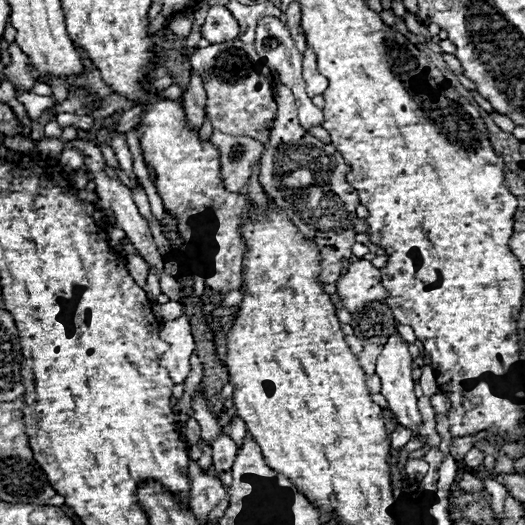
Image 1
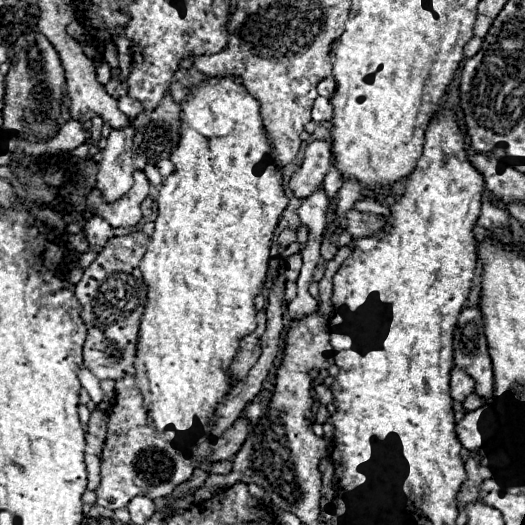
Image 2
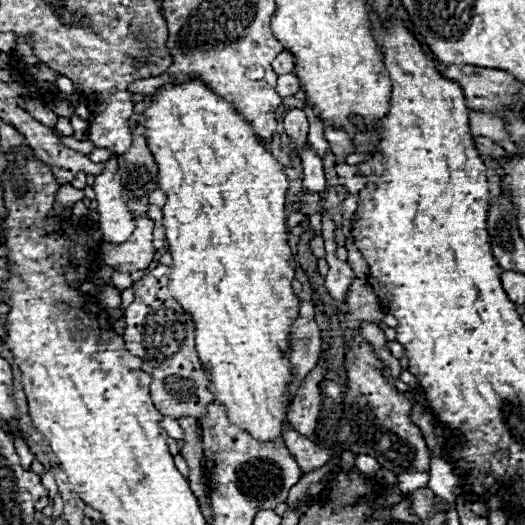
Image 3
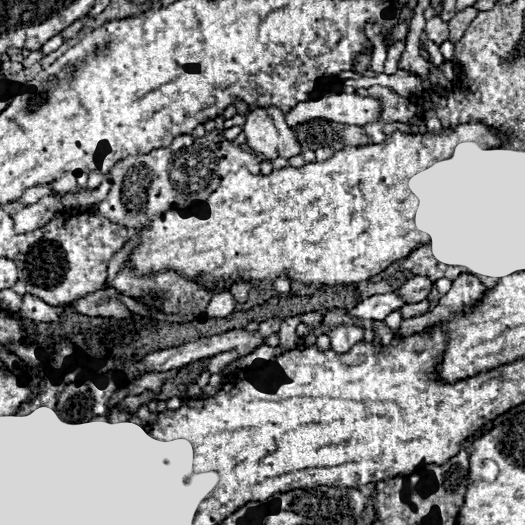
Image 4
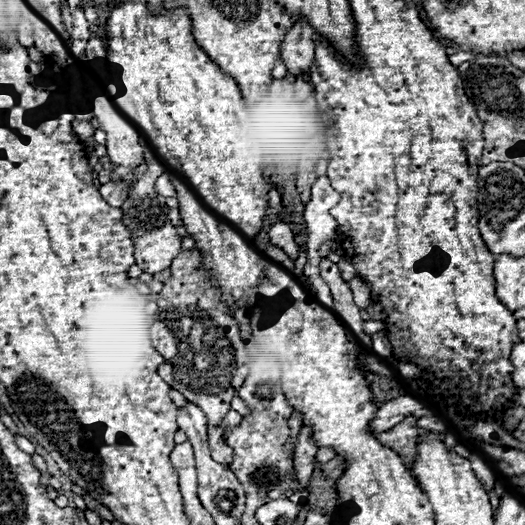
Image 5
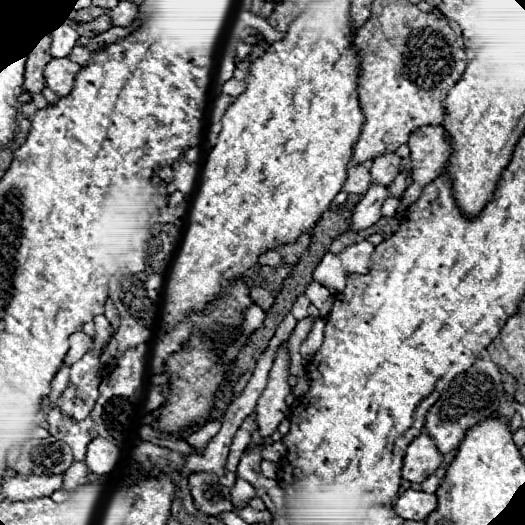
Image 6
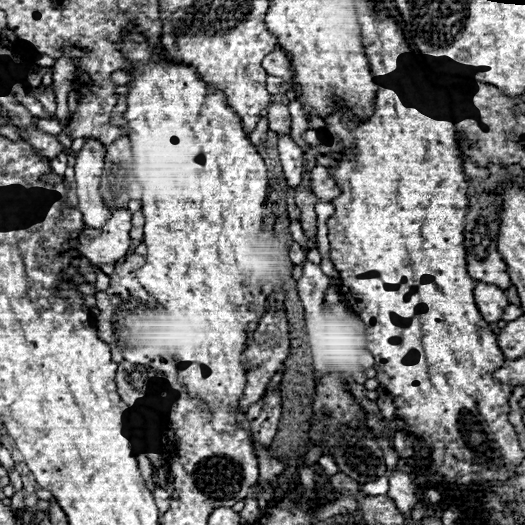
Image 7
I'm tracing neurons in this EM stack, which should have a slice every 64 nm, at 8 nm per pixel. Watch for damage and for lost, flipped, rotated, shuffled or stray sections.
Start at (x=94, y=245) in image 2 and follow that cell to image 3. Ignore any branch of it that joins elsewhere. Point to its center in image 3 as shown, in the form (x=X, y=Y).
(x=121, y=281)

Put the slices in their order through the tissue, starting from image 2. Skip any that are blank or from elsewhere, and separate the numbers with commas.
2, 3, 7, 4, 6, 1, 5

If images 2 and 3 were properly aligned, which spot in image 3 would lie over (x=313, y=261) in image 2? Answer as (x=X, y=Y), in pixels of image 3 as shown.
(x=331, y=229)

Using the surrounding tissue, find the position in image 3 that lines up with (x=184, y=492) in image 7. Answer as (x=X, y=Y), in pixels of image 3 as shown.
(x=227, y=497)

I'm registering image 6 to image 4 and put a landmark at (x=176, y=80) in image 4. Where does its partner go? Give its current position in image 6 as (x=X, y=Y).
(x=89, y=191)

